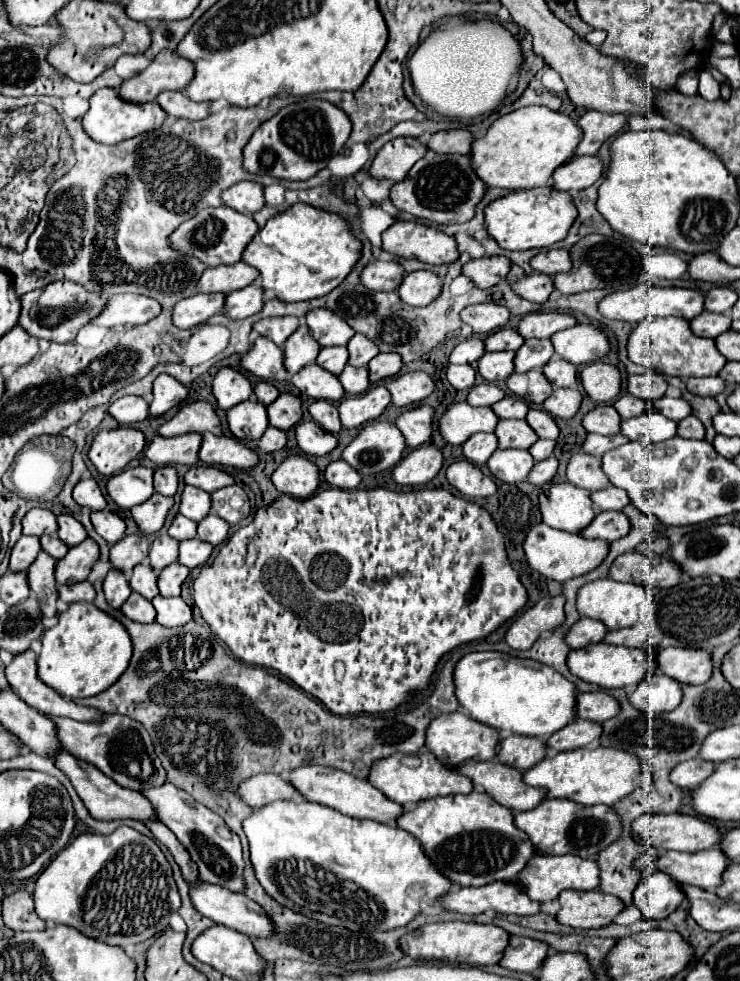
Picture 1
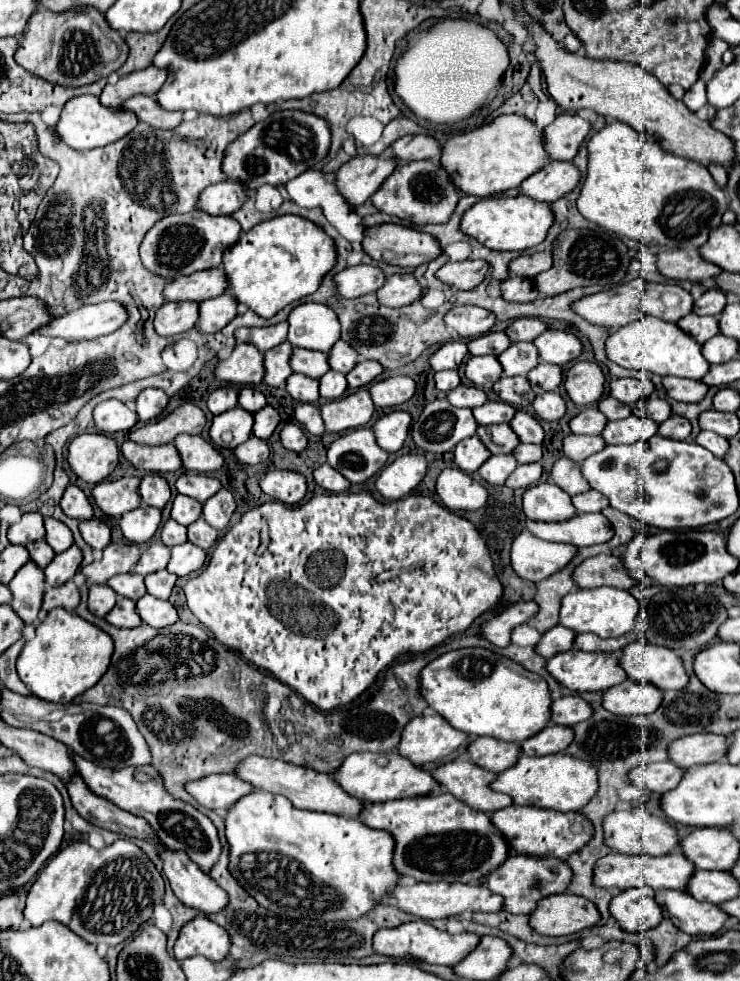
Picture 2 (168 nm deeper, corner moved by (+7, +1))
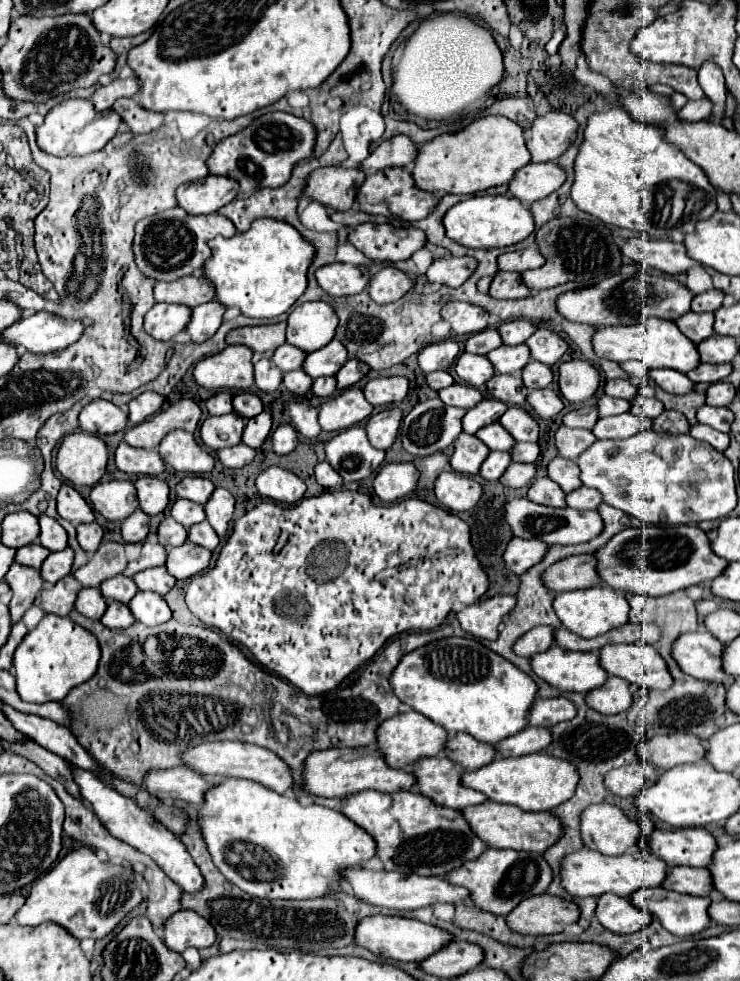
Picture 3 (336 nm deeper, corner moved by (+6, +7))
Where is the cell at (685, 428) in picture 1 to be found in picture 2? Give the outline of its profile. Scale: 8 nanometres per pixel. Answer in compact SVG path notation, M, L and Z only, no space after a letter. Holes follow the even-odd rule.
M669 416L665 422L659 424L657 434L673 440L685 440L691 434L691 424L681 416Z

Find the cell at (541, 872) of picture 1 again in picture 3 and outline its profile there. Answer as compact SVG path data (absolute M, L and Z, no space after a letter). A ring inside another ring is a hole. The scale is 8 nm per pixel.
M496 848L486 850L480 858L462 864L460 868L456 868L454 872L448 874L448 880L456 886L464 886L470 890L470 898L476 900L476 906L482 910L488 910L492 914L500 914L500 916L508 916L524 898L530 898L534 894L544 894L546 886L552 884L552 868L550 864L546 864L542 854L536 852L514 852L514 850L502 850L498 852Z

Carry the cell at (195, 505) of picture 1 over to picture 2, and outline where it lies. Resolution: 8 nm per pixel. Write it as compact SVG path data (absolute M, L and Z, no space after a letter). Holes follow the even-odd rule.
M177 494L173 500L173 510L171 510L171 518L177 520L183 526L193 524L203 512L203 506L193 500L193 498L185 498L183 494Z

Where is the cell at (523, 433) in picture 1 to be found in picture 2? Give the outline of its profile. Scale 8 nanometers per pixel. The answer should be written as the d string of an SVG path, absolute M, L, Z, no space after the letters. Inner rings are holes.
M493 424L493 426L479 426L477 436L483 440L487 450L492 455L509 454L519 444L517 434L513 434L509 424Z

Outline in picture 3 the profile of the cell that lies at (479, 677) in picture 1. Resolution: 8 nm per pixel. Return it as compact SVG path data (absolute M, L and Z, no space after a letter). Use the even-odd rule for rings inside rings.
M444 638L426 644L410 654L404 654L390 678L390 684L404 704L412 706L416 712L446 728L448 734L468 732L476 740L488 744L498 744L498 740L514 736L516 732L526 728L526 712L530 712L530 704L534 704L538 694L538 684L526 672L522 672L496 652L490 652L490 648L482 646L474 638Z

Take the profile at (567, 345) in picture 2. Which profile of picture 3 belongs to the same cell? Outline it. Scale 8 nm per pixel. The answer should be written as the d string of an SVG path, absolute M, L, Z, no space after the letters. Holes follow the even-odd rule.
M538 328L534 336L526 342L526 346L530 348L530 354L534 360L550 366L558 362L568 350L568 342L554 330L546 330L546 328Z

